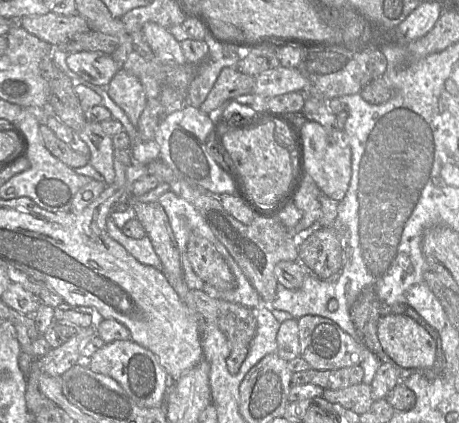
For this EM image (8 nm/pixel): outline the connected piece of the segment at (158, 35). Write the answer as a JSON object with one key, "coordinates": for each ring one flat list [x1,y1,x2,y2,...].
{"coordinates":[[146,22,142,27,142,32,152,51,159,59,173,61,177,64,187,63,180,42,168,29,154,22]]}

